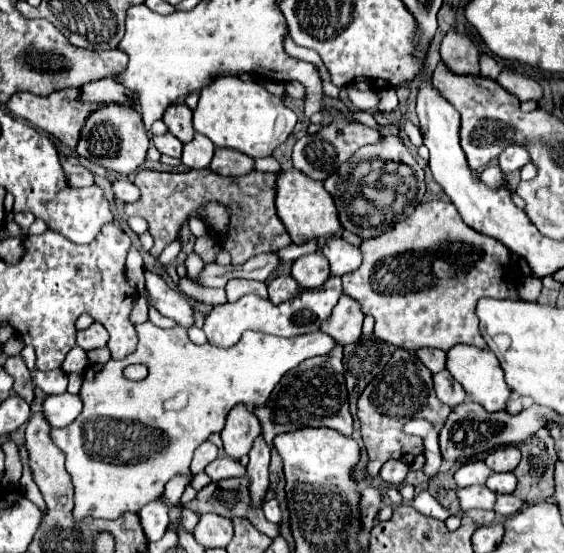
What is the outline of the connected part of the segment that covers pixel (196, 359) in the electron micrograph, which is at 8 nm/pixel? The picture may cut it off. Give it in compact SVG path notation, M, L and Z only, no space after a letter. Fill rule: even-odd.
M146 321L146 323L136 325L136 331L138 331L138 347L136 347L136 351L134 351L132 355L128 355L128 357L124 357L124 359L120 359L120 361L110 359L110 361L104 363L104 365L90 365L90 367L84 369L84 375L82 375L82 377L84 377L84 383L82 383L82 389L80 389L80 397L82 397L82 401L84 401L84 411L82 411L82 413L76 417L76 421L72 421L68 427L52 429L52 439L54 439L54 443L64 451L64 455L66 455L66 469L68 469L68 473L72 475L72 481L74 481L74 491L76 491L76 495L74 495L74 501L76 501L76 505L74 505L74 517L76 517L76 519L84 519L84 517L116 519L116 517L122 517L124 513L138 513L148 501L154 501L154 499L164 491L164 485L166 485L174 475L188 475L188 477L192 477L190 461L192 461L194 449L196 449L202 441L206 441L210 433L220 433L220 431L222 431L222 427L224 427L224 423L226 423L226 415L228 415L228 411L230 411L234 405L238 405L238 403L248 405L248 407L264 405L264 403L268 401L272 389L276 387L276 383L280 381L280 377L282 377L286 371L294 369L294 367L300 365L304 359L310 359L310 357L314 357L314 355L326 355L332 347L336 347L336 341L332 341L332 337L328 337L328 333L320 333L320 331L308 333L308 335L300 335L300 337L292 337L292 339L272 337L272 335L248 331L248 333L242 335L242 339L238 341L238 345L234 345L234 347L230 347L230 349L220 349L220 347L214 347L214 345L210 345L210 343L194 345L194 343L188 339L186 329L180 327L180 325L176 325L176 327L172 327L172 329L160 329L160 327L152 325L150 321ZM128 363L144 363L144 365L148 367L148 375L150 375L150 377L146 375L148 381L144 381L144 379L142 379L142 381L128 381L128 379L122 375L122 369L124 369ZM132 423L142 423L142 425L152 427L152 429L156 429L156 431L160 431L160 433L166 433L168 445L164 445L162 449L156 447L156 451L148 451L148 445L138 443L138 441L140 441L140 439L138 439L138 431L136 431L136 433L132 431Z

